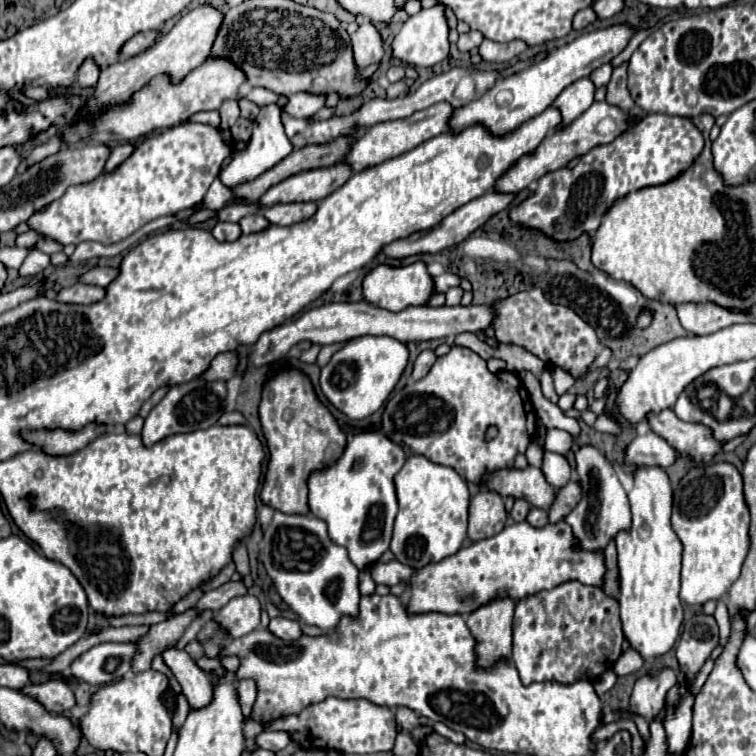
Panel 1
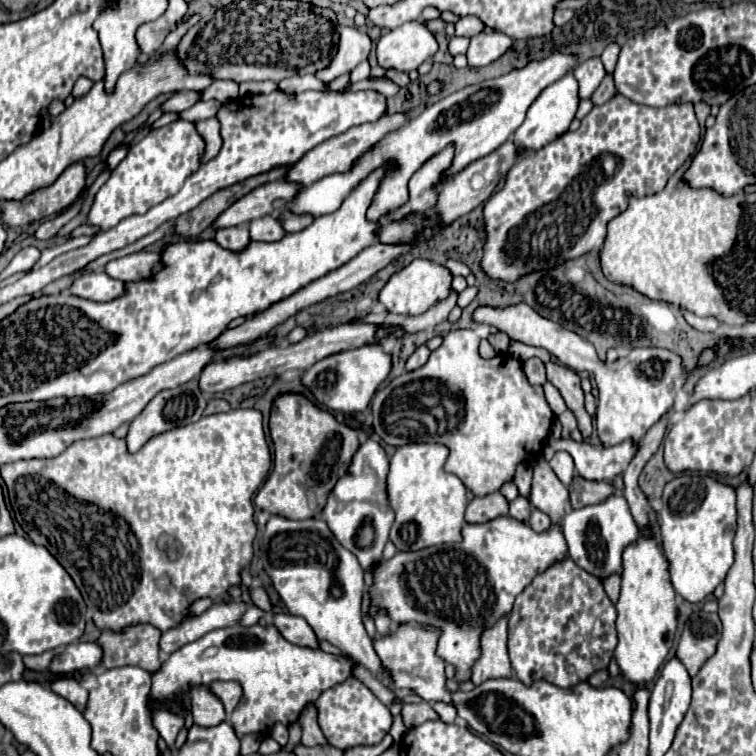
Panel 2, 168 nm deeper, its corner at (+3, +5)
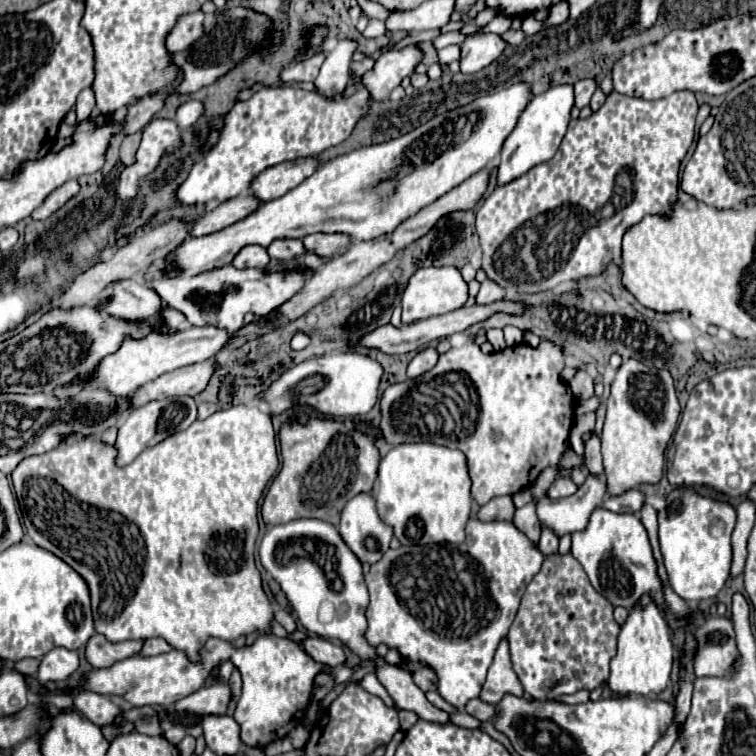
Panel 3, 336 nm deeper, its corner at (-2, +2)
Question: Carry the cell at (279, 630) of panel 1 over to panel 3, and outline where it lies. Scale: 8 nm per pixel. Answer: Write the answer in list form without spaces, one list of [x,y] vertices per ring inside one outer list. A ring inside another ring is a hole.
[[[309,637],[303,641],[305,645],[305,651],[321,665],[327,665],[327,667],[337,667],[337,665],[343,665],[347,661],[343,649],[339,645],[333,645],[331,641],[327,639],[321,639],[321,637]]]

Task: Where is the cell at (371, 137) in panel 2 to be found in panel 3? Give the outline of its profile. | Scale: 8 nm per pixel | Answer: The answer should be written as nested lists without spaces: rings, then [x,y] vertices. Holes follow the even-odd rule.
[[[295,159],[289,163],[279,163],[277,167],[267,167],[261,171],[249,185],[251,195],[259,201],[269,201],[285,195],[289,187],[297,187],[305,175],[311,175],[317,169],[317,161],[309,159]]]

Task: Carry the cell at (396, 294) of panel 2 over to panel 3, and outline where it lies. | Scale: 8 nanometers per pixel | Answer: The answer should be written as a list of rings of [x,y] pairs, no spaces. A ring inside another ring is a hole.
[[[425,267],[421,271],[417,271],[403,293],[403,323],[417,323],[421,319],[429,319],[429,317],[437,317],[437,315],[445,315],[449,311],[461,309],[469,299],[469,291],[467,291],[467,283],[461,277],[457,267]]]

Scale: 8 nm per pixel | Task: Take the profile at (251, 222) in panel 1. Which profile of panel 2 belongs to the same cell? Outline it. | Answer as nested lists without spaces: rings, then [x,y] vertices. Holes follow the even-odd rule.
[[[262,216],[258,220],[252,220],[248,228],[250,228],[250,238],[260,242],[276,242],[286,234],[274,216]]]

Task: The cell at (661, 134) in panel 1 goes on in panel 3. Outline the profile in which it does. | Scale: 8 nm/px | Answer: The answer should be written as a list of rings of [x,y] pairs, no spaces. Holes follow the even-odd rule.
[[[613,91],[605,105],[593,113],[589,119],[571,119],[567,133],[563,137],[563,143],[559,147],[559,151],[553,155],[553,159],[535,165],[533,169],[529,169],[523,177],[497,187],[487,201],[483,203],[483,207],[477,213],[477,233],[481,239],[481,247],[483,247],[483,259],[481,259],[481,267],[485,269],[487,277],[495,283],[499,283],[501,287],[505,287],[509,293],[541,293],[547,289],[555,289],[561,283],[575,283],[579,279],[585,277],[597,277],[601,275],[607,265],[611,261],[619,261],[621,259],[621,239],[625,235],[627,229],[631,229],[633,225],[637,225],[645,215],[669,215],[673,205],[677,203],[677,191],[679,191],[679,167],[681,161],[685,159],[691,143],[693,143],[693,135],[695,135],[695,117],[697,117],[697,101],[695,101],[695,93],[693,91],[675,91],[669,97],[657,99],[657,101],[645,101],[645,99],[637,99],[637,97],[627,97],[621,95],[617,91]]]

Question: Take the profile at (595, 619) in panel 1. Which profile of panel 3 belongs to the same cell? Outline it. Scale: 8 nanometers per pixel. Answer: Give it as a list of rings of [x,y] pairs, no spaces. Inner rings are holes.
[[[555,553],[543,561],[541,571],[527,585],[507,641],[513,671],[525,693],[537,701],[549,701],[605,685],[617,635],[619,625],[613,619],[613,605],[593,589],[573,555]]]

